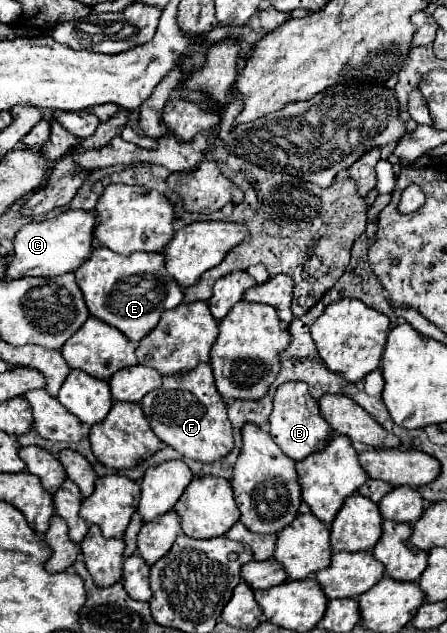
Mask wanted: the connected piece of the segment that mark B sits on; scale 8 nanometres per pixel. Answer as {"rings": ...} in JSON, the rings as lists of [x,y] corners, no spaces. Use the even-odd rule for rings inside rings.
{"rings":[[[285,382],[277,388],[273,400],[273,412],[269,416],[269,434],[273,442],[295,462],[305,460],[311,452],[319,452],[333,436],[331,424],[321,416],[317,400],[309,394],[309,386],[303,382]]]}

